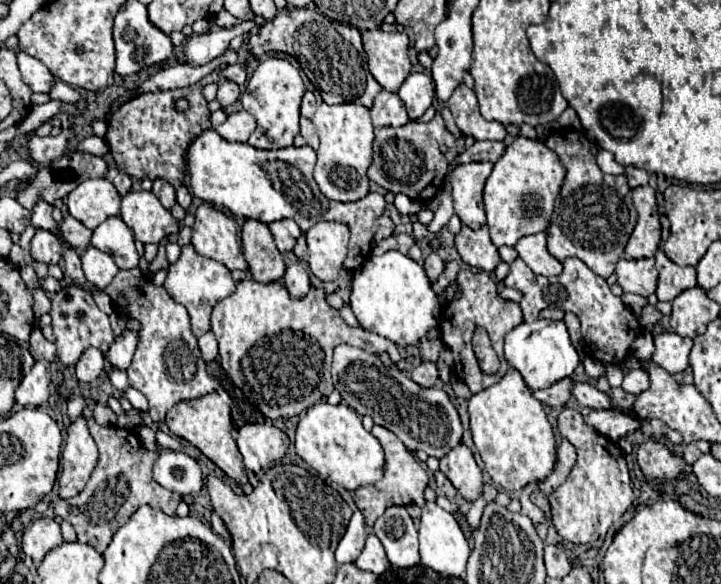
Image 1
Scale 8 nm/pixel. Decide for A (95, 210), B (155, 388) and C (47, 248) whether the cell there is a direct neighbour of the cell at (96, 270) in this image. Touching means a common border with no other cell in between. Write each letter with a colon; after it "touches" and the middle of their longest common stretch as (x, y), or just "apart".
A: apart
B: touches (112, 279)
C: apart

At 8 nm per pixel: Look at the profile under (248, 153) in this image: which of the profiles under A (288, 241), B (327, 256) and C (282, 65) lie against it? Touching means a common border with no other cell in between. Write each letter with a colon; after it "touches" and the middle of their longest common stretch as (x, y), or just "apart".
A: touches (288, 218)
B: touches (340, 223)
C: touches (268, 149)

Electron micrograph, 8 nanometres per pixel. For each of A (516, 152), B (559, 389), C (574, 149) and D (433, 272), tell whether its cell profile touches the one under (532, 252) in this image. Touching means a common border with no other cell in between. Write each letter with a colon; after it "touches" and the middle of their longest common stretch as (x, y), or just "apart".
A: touches (527, 235)
B: apart
C: touches (548, 250)
D: apart

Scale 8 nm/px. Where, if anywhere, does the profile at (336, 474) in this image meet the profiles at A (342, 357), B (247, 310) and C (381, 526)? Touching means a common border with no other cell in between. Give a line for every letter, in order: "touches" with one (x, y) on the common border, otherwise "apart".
A: touches (352, 408)
B: touches (314, 404)
C: apart

